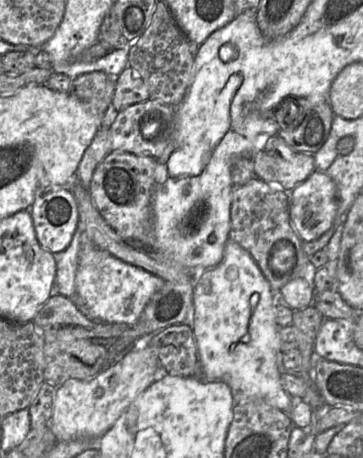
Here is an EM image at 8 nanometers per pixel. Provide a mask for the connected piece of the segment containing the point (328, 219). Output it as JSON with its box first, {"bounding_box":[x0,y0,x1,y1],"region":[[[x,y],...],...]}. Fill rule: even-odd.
{"bounding_box":[289,169,338,242],"region":[[[315,169],[289,196],[290,220],[302,242],[319,238],[331,227],[338,209],[338,191],[326,172]]]}

